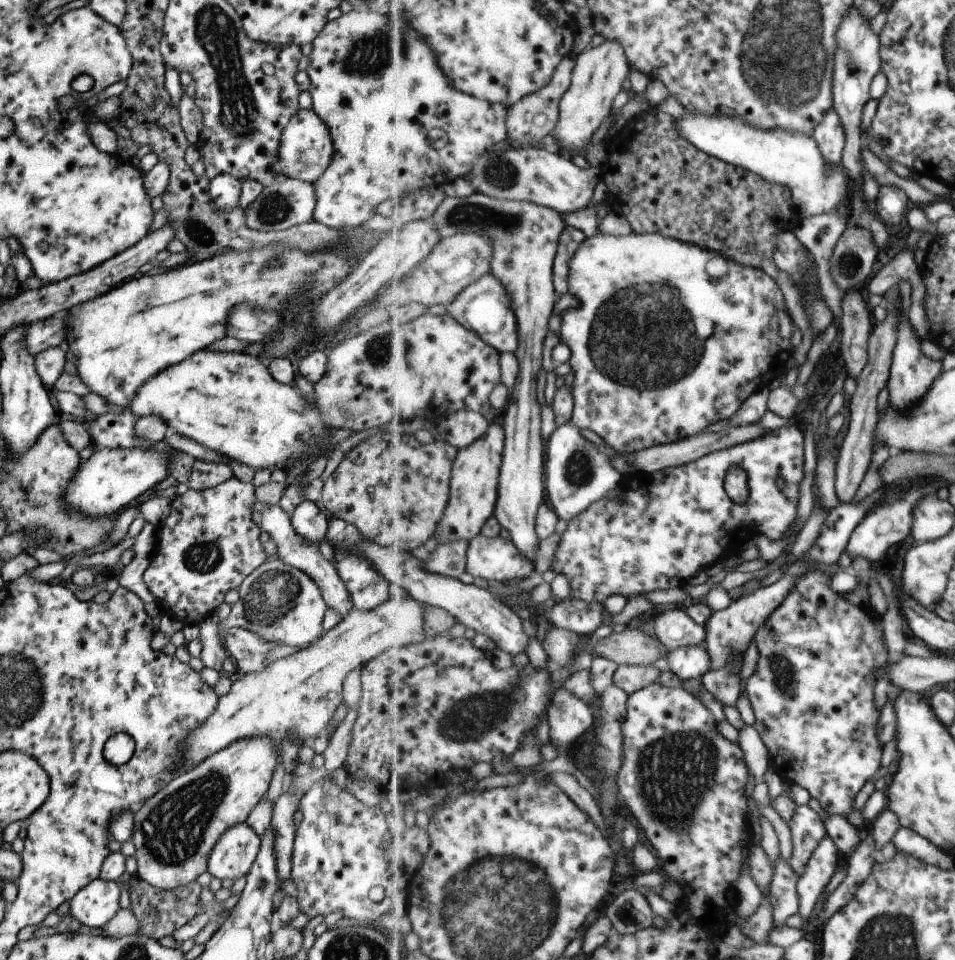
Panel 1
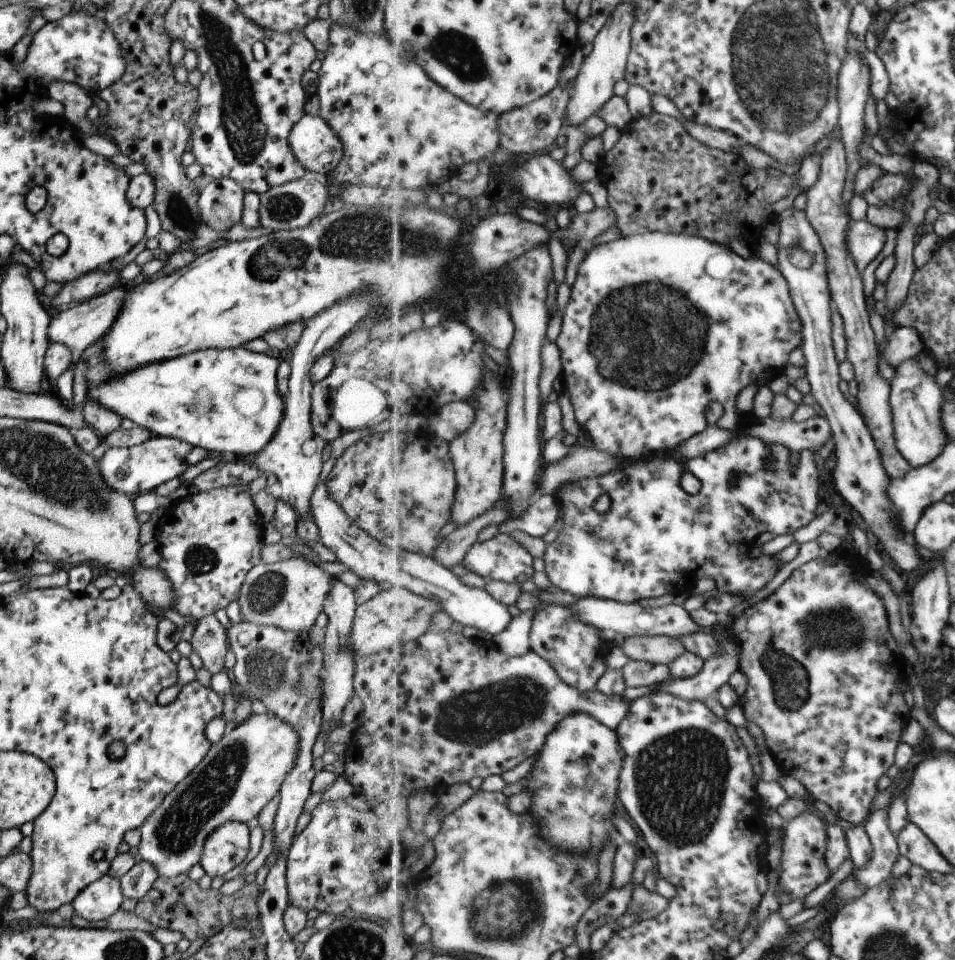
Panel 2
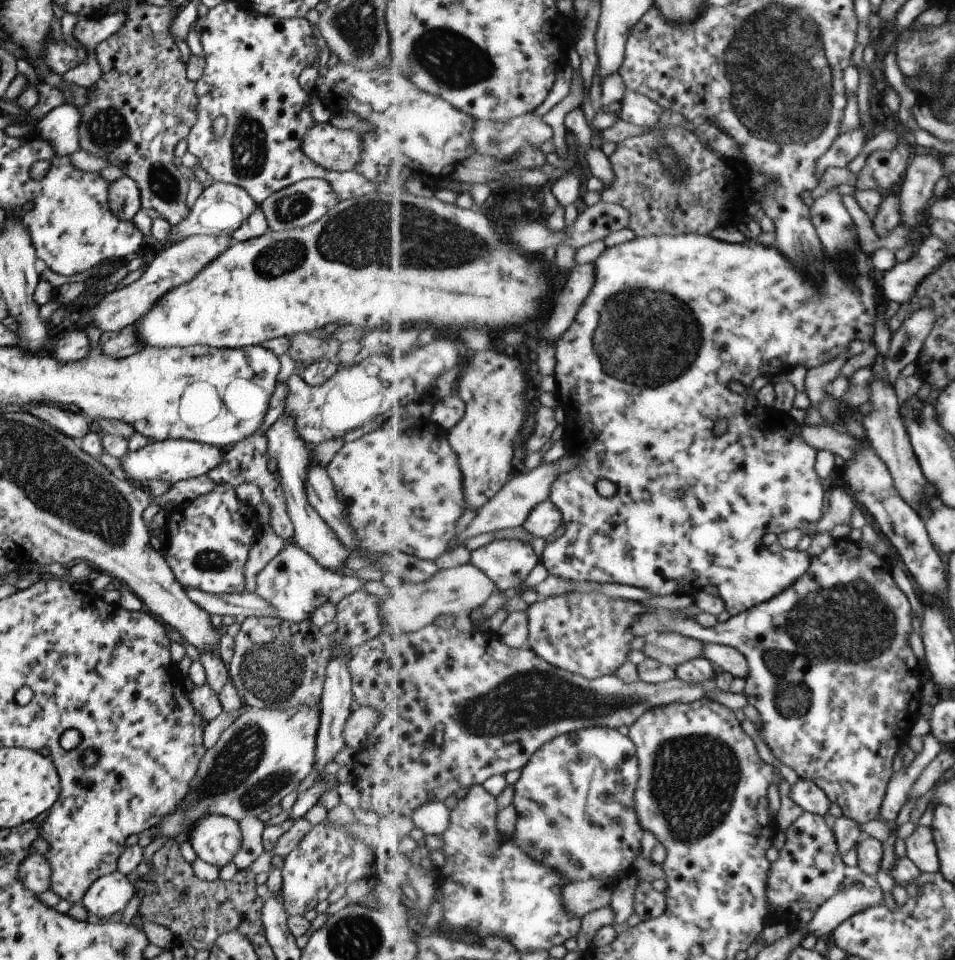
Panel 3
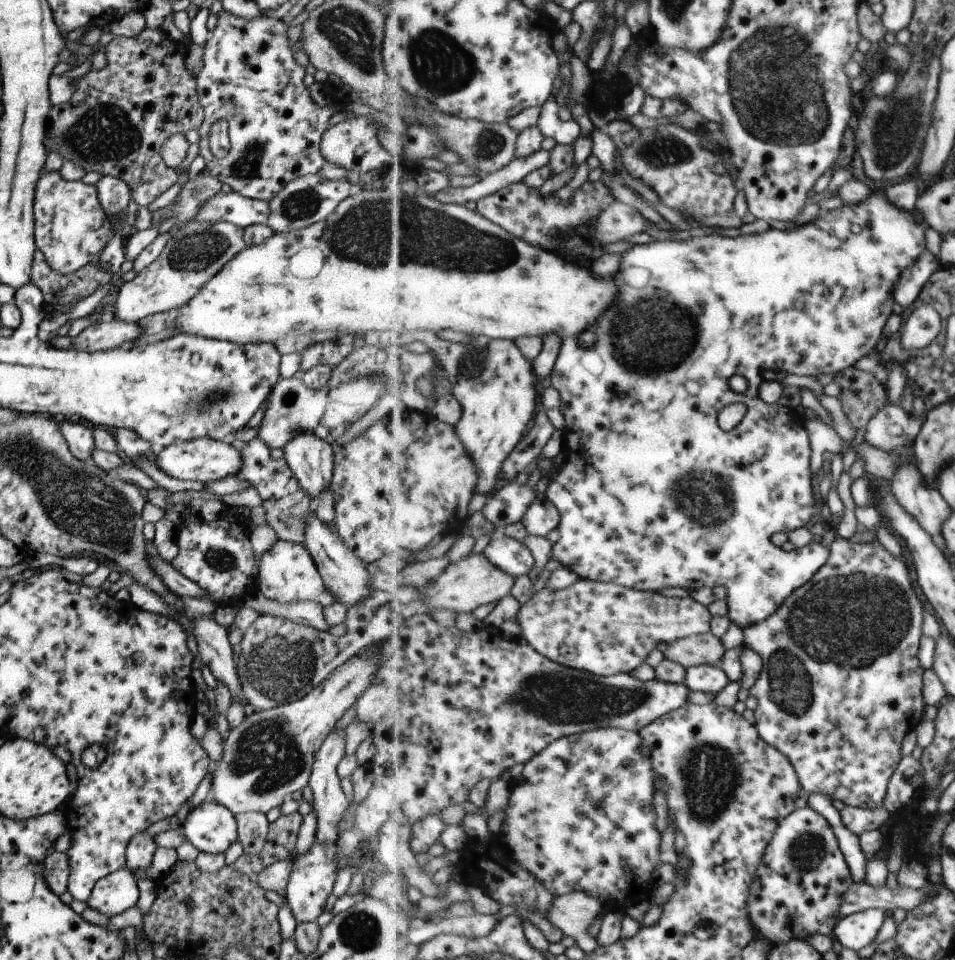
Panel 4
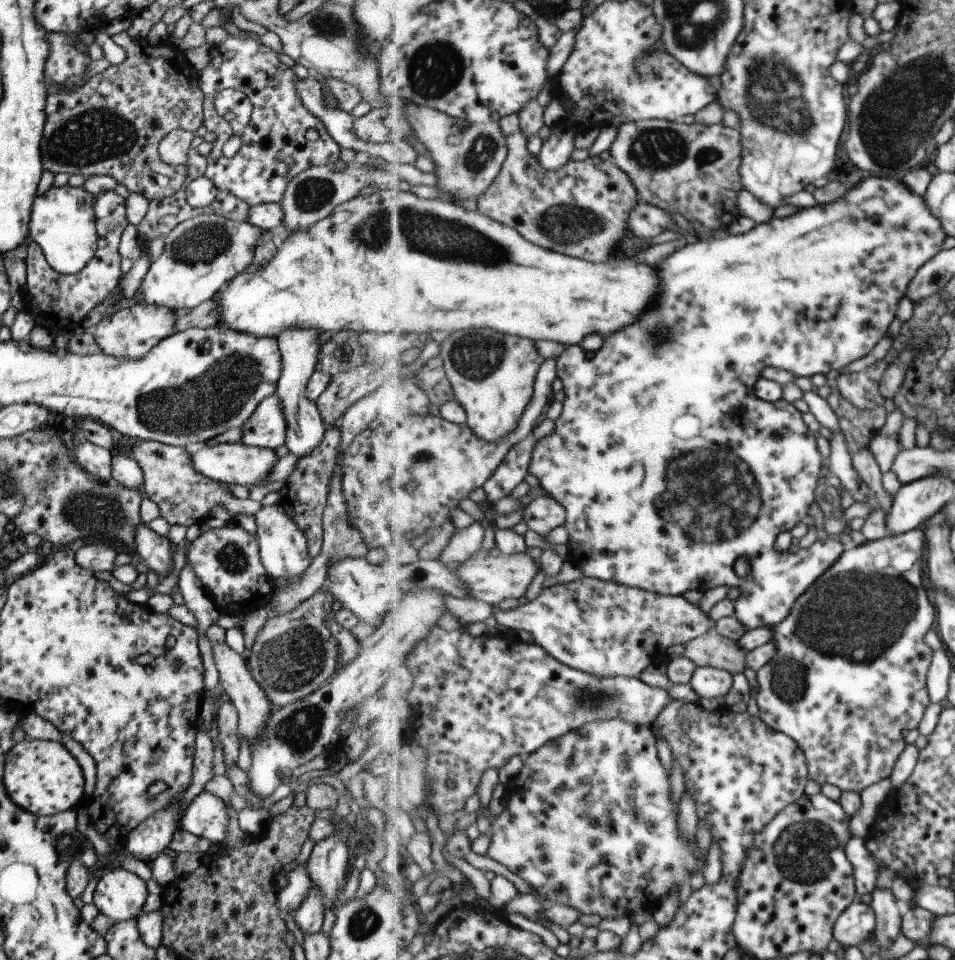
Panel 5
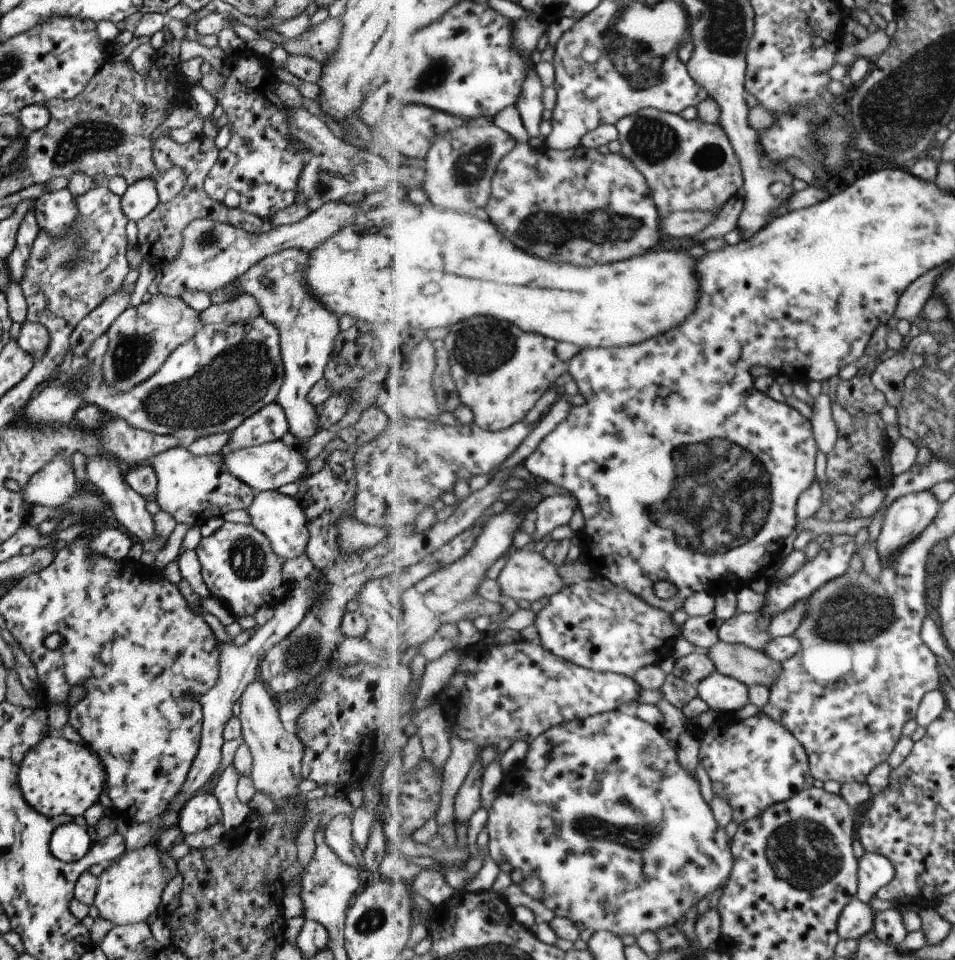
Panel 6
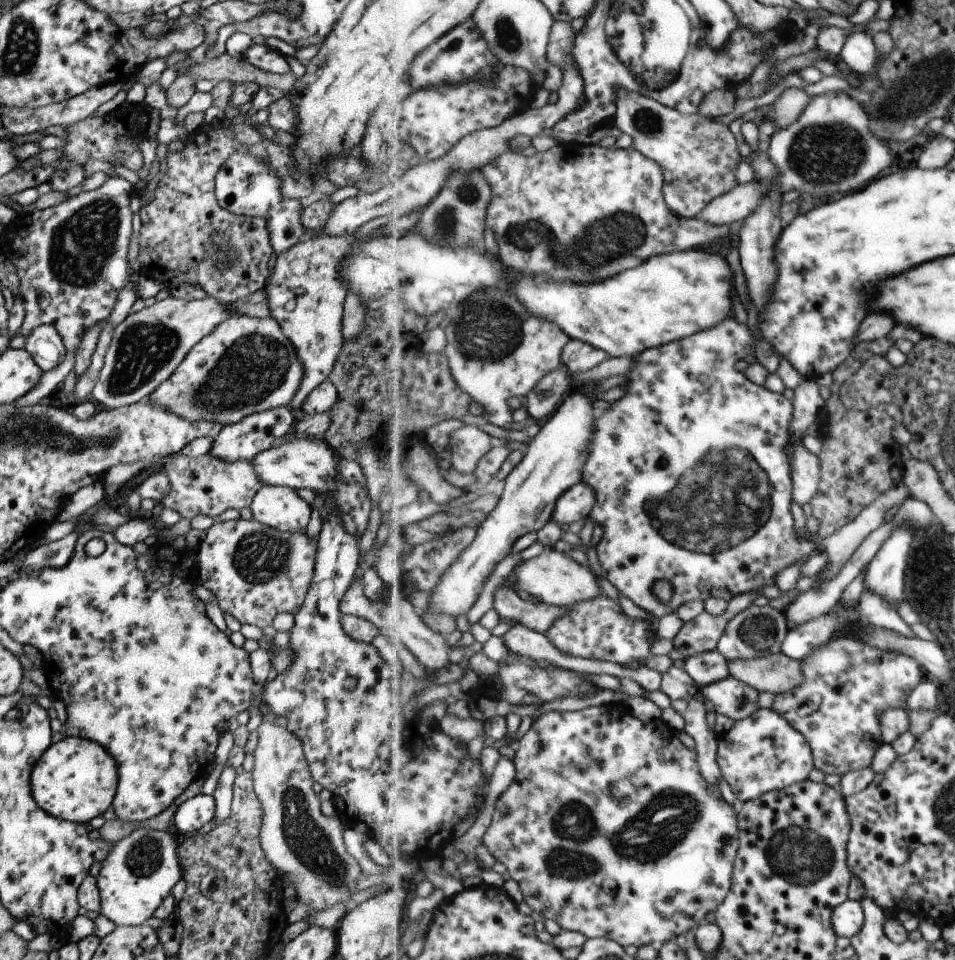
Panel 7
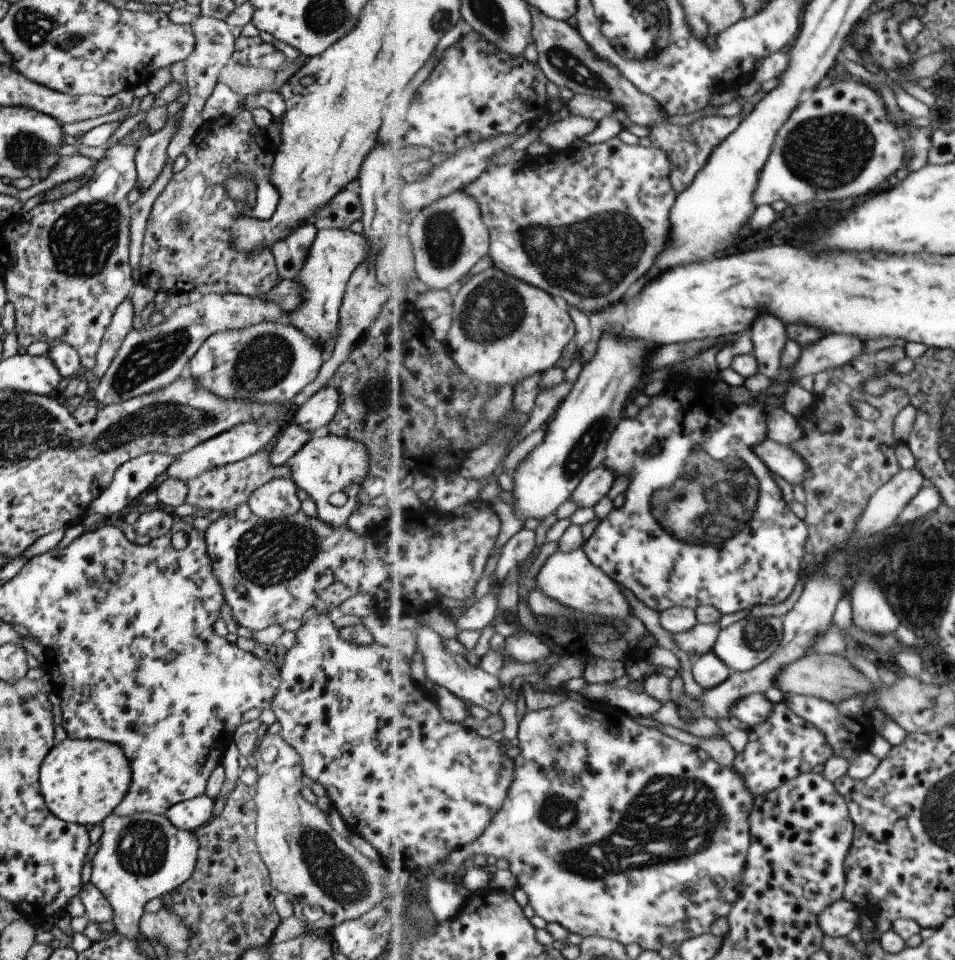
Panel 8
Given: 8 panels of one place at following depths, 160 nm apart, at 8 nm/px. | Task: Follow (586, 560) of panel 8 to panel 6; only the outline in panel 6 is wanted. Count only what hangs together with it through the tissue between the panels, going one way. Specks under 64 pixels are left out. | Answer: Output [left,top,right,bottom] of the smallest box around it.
[497,549,569,603]

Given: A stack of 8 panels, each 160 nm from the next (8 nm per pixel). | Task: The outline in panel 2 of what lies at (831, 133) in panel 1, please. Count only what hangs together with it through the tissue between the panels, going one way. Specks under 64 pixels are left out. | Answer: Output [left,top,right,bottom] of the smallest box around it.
[805,137,913,479]

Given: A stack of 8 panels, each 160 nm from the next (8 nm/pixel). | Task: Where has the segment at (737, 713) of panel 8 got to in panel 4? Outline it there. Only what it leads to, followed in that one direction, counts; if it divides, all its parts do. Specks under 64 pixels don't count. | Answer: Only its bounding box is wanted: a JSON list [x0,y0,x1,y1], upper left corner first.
[684,664,729,694]

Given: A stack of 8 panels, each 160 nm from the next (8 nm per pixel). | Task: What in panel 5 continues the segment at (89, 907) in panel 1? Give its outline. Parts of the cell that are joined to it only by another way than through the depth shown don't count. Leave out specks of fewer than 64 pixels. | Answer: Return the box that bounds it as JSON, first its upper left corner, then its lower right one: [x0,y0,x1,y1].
[92,865,145,923]

